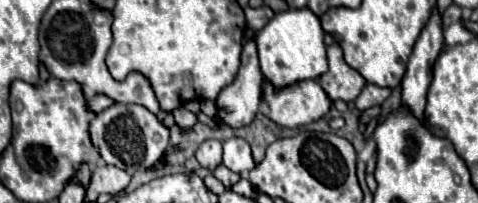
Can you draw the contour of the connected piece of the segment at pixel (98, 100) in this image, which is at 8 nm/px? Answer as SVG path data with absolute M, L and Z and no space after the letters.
M95 94L93 98L91 98L91 102L89 102L89 108L93 110L93 112L103 112L105 108L109 108L109 106L113 106L115 102L109 98L109 96L105 96L105 94Z

